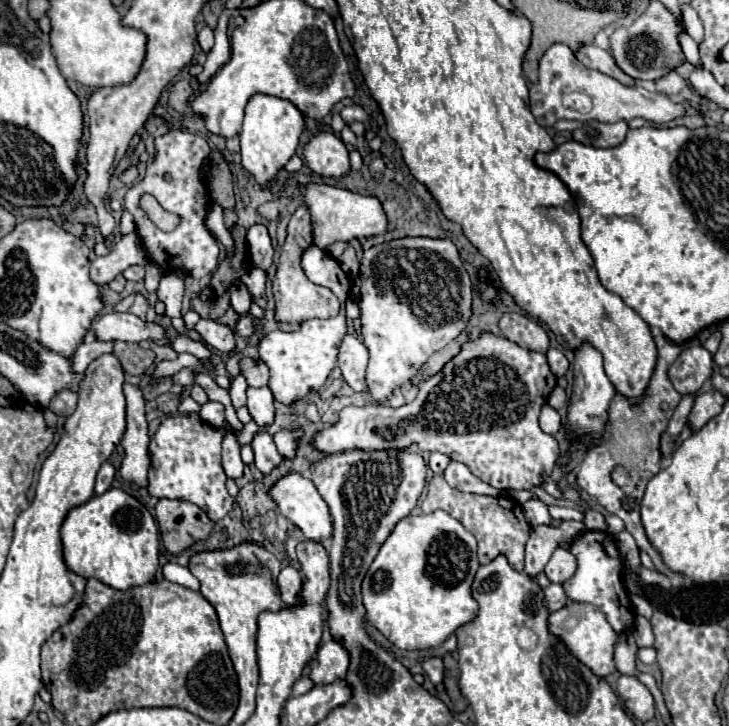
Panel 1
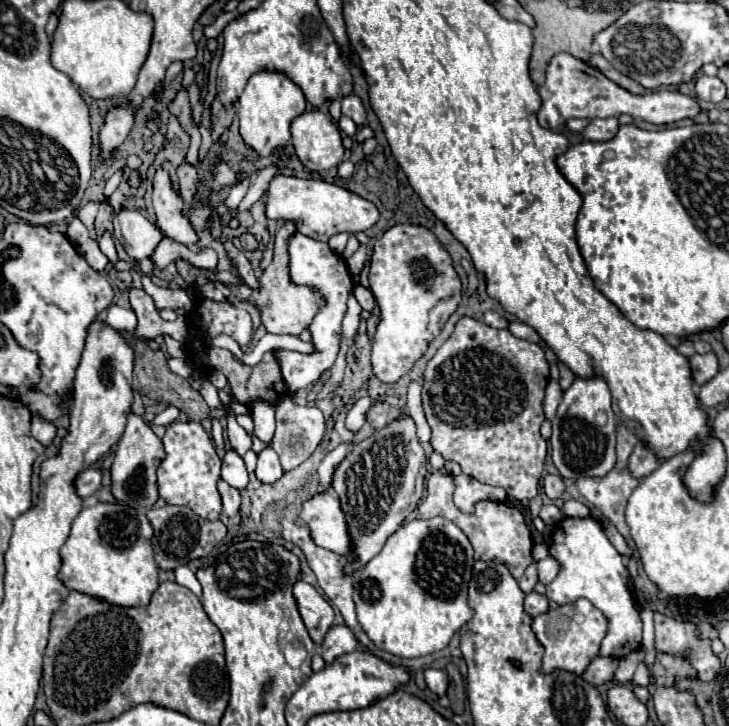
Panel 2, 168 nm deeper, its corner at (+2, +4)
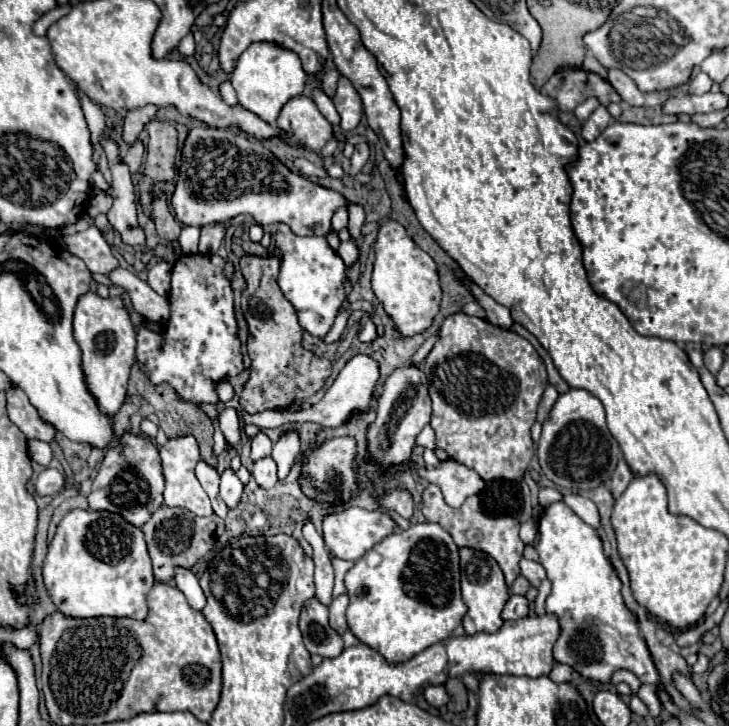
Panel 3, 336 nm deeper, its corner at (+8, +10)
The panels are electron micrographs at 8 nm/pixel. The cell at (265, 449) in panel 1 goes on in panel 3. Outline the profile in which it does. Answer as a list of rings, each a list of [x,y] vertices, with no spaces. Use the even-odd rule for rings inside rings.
[[[264,456],[264,458],[256,460],[254,468],[252,468],[252,476],[262,488],[272,488],[278,482],[276,462],[272,460],[272,456]]]

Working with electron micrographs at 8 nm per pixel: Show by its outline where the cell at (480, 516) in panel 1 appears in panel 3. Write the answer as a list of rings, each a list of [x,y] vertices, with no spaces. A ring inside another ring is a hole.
[[[428,484],[426,490],[422,492],[422,514],[426,516],[428,522],[438,522],[444,530],[448,530],[454,538],[454,542],[460,546],[460,548],[472,548],[472,550],[482,550],[486,552],[488,556],[492,556],[504,576],[506,576],[506,584],[512,586],[512,582],[516,580],[516,576],[520,574],[520,558],[522,558],[522,550],[524,550],[524,542],[520,540],[518,536],[518,530],[520,530],[520,522],[512,516],[486,516],[482,510],[480,510],[480,498],[478,496],[470,496],[462,508],[450,508],[444,498],[442,498],[442,492],[438,490],[436,484]]]

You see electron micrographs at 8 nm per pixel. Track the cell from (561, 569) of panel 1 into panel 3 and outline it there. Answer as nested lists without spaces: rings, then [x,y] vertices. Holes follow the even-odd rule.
[[[522,558],[520,570],[522,570],[522,576],[526,576],[532,586],[540,586],[540,582],[546,578],[546,572],[544,572],[542,564],[540,562],[534,562],[534,560]]]

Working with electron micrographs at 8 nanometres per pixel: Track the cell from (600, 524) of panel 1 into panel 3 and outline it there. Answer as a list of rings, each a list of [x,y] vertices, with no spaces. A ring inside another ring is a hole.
[[[540,488],[540,506],[542,508],[548,508],[550,504],[560,502],[560,500],[564,500],[564,496],[556,488]]]

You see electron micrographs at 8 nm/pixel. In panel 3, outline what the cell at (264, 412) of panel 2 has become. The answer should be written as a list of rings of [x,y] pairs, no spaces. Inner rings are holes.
[[[258,432],[252,438],[252,460],[258,460],[258,458],[268,456],[270,450],[272,450],[272,440],[264,432]]]

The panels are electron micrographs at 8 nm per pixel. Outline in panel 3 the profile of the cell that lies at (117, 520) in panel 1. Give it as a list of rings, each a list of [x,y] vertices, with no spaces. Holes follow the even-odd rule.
[[[76,508],[58,524],[42,568],[44,586],[64,614],[128,616],[144,620],[148,614],[146,594],[154,584],[152,564],[144,532],[126,522],[122,514]]]

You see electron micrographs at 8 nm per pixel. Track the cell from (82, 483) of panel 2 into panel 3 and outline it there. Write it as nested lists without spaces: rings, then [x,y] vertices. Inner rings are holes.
[[[46,468],[40,476],[38,476],[38,482],[36,482],[36,492],[42,494],[42,496],[54,496],[56,492],[64,490],[66,486],[66,480],[64,480],[64,474],[56,468]]]

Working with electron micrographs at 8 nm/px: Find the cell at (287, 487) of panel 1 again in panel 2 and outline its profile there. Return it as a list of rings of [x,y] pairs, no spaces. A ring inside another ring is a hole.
[[[330,490],[314,494],[312,500],[304,502],[302,520],[308,524],[314,542],[338,556],[352,558],[354,544],[348,532],[348,522],[340,508],[340,498]]]

